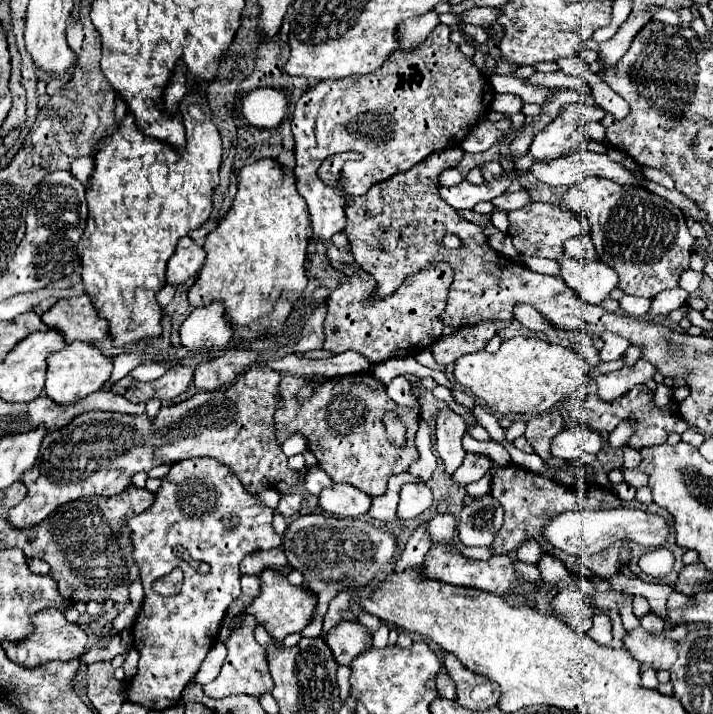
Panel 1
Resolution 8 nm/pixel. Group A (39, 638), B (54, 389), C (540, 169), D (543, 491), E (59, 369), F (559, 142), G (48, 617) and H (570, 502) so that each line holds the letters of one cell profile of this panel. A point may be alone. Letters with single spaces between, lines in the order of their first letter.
A G
B E
C
D H
F

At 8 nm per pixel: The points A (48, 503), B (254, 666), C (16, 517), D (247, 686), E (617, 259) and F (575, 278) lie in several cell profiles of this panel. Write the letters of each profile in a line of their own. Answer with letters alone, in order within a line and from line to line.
A C
B D
E
F

